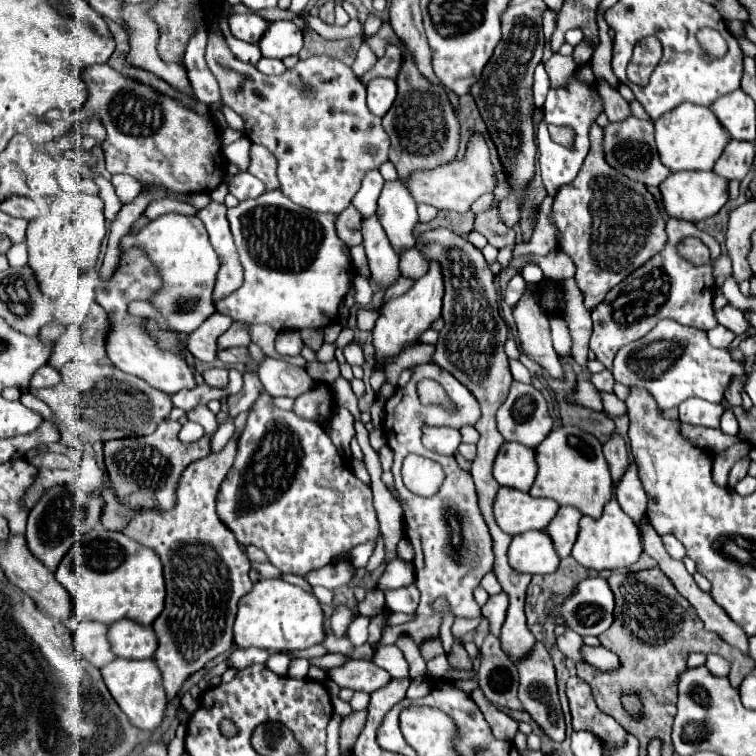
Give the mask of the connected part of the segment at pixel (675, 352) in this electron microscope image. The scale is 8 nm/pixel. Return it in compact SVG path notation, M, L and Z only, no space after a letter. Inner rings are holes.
M660 320L644 338L622 346L614 358L612 374L616 382L636 388L642 386L656 398L662 412L678 408L688 398L702 398L708 402L722 402L724 390L734 376L744 372L744 364L736 362L730 352L712 348L706 332L692 326L678 324L676 320Z

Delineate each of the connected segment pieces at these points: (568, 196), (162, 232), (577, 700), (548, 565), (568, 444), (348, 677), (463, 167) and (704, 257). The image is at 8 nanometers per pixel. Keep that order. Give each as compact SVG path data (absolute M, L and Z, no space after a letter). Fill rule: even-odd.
M592 122L590 126L590 152L584 160L584 166L580 168L580 174L568 186L560 186L560 192L556 192L550 220L558 230L560 250L568 254L572 262L576 264L576 282L584 294L586 310L594 310L594 306L604 300L608 290L612 290L632 270L640 268L646 260L650 260L656 252L660 252L666 242L666 230L664 230L666 222L662 218L662 212L656 200L646 190L646 186L640 182L628 180L624 174L620 174L618 170L606 164L604 152L602 152L602 128L596 122Z
M178 212L162 214L156 220L148 222L144 228L128 230L120 238L122 254L126 254L126 250L134 246L148 254L148 260L156 266L156 272L160 274L162 286L154 292L148 302L160 312L160 316L172 330L190 334L216 312L212 302L212 290L220 262L216 258L216 252L212 250L208 232L204 230L200 218L184 216Z
M568 678L566 682L566 694L570 700L570 712L572 712L572 726L574 730L590 730L596 736L602 738L606 754L610 752L610 746L614 742L624 742L626 732L624 728L608 714L600 712L592 700L590 686L580 678Z
M530 530L512 538L508 548L508 562L516 572L522 574L552 574L560 558L554 552L552 540L540 532Z
M560 426L536 448L538 476L530 488L534 498L552 498L560 506L572 506L586 516L600 518L606 502L612 500L612 478L602 454L602 444L576 426Z
M348 660L338 668L326 670L326 674L340 686L340 688L350 688L350 690L360 690L366 694L372 694L384 686L392 676L376 666L370 660Z
M474 132L472 138L468 140L466 154L462 160L454 160L454 162L434 168L434 170L414 172L406 184L416 202L430 204L438 210L452 210L452 212L468 212L472 202L476 202L482 194L488 194L498 186L488 144L480 132Z
M684 238L680 244L678 244L678 254L692 262L692 264L706 264L710 260L710 252L708 252L708 246L698 240L698 238Z

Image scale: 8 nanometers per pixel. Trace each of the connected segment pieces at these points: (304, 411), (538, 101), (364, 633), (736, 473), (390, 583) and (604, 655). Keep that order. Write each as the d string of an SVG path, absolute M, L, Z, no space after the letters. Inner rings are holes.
M314 382L314 386L308 392L294 400L292 408L294 414L318 422L320 426L328 424L328 420L334 416L334 410L336 410L334 390L326 382Z
M542 64L536 66L534 86L532 88L534 88L534 104L540 108L544 104L544 100L546 100L546 92L550 90L550 78L548 78L548 74L546 74Z
M358 616L352 624L350 624L350 628L348 628L348 638L350 638L350 642L354 644L354 646L360 646L360 644L364 644L366 640L368 640L368 626L370 620L368 620L368 616Z
M744 458L740 462L736 462L730 470L730 476L728 476L728 492L734 492L734 486L738 480L742 480L748 472L748 464L750 464L750 458Z
M390 560L384 574L378 580L378 588L398 588L404 584L410 584L414 580L414 566L412 562L402 562L402 560Z
M584 646L584 656L586 656L586 662L590 662L598 670L612 672L620 668L620 658L616 658L616 654L612 654L612 650L606 650L604 646L598 646L598 648Z

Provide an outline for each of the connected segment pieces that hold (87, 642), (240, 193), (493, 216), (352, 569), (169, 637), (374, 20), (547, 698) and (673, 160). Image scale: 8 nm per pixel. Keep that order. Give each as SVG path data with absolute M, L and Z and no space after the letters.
M72 618L68 622L70 630L74 632L74 646L82 650L84 658L96 666L96 668L104 668L108 662L112 662L112 658L116 658L110 650L110 644L106 640L106 628L104 624L96 624L90 620L82 620L82 618Z
M244 172L232 180L232 184L228 186L228 192L234 194L238 200L248 200L248 198L258 198L260 194L264 194L266 186L252 174Z
M492 208L490 212L484 212L484 214L478 214L476 216L476 222L474 222L474 228L486 236L488 244L492 244L494 248L504 248L504 246L512 246L516 240L514 240L514 230L504 226L498 218L498 212L496 208Z
M338 560L332 562L320 570L314 570L312 574L306 574L306 580L310 586L324 586L328 590L336 590L344 584L348 584L356 574L356 566L350 560Z
M238 434L228 444L202 460L192 462L178 484L178 504L174 510L138 510L124 534L142 546L152 548L164 566L166 608L152 624L158 636L154 662L160 668L168 698L178 696L182 682L196 670L202 670L212 658L232 648L232 624L238 600L252 588L248 578L250 560L240 550L234 534L216 514L216 494L232 468Z
M370 14L366 21L364 22L364 34L367 36L372 36L378 32L382 26L383 21L381 18L377 17L374 14Z
M538 642L532 650L532 654L528 654L528 658L520 660L516 664L518 674L520 674L520 690L518 690L518 698L524 706L524 710L532 716L532 720L550 736L550 740L554 742L564 742L564 714L558 702L558 690L556 690L556 670L552 664L552 658L548 654L548 650Z
M684 102L678 108L674 108L672 112L666 112L664 116L660 116L654 122L654 128L656 128L654 138L656 138L660 160L672 172L712 170L714 162L718 160L726 142L730 140L726 130L722 130L718 118L708 108L696 106L696 104L690 104L690 102Z

